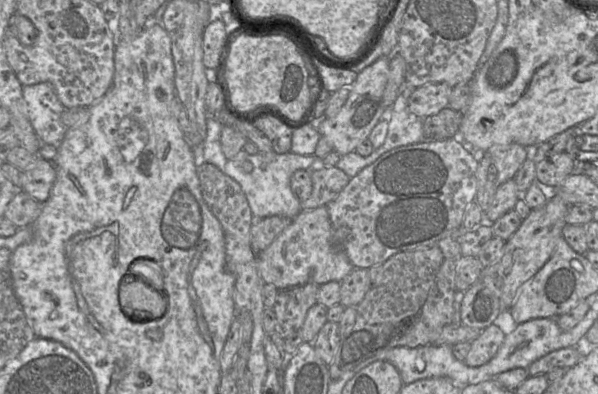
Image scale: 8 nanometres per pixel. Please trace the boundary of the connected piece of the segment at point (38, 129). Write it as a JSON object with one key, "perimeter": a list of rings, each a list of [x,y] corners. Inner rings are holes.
{"perimeter":[[[48,82],[25,85],[22,88],[31,125],[42,144],[56,148],[62,142],[67,128],[61,121],[64,106],[53,86]]]}

